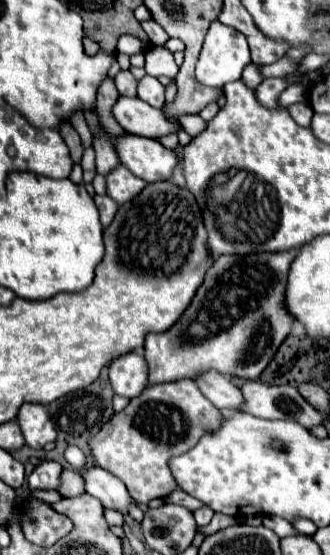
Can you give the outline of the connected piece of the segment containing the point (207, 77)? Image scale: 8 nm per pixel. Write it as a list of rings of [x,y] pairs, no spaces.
[[[215,21],[199,53],[195,79],[205,87],[223,89],[225,83],[241,79],[241,71],[249,61],[251,57],[245,37]]]

